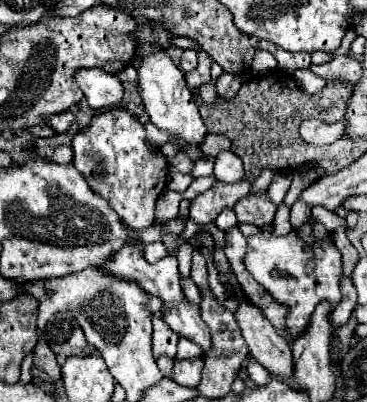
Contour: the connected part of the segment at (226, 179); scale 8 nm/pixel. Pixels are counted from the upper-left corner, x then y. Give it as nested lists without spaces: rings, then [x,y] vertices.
[[[221,151],[221,155],[215,157],[215,179],[223,183],[235,183],[245,177],[245,171],[241,167],[241,159],[233,155],[233,151]]]

